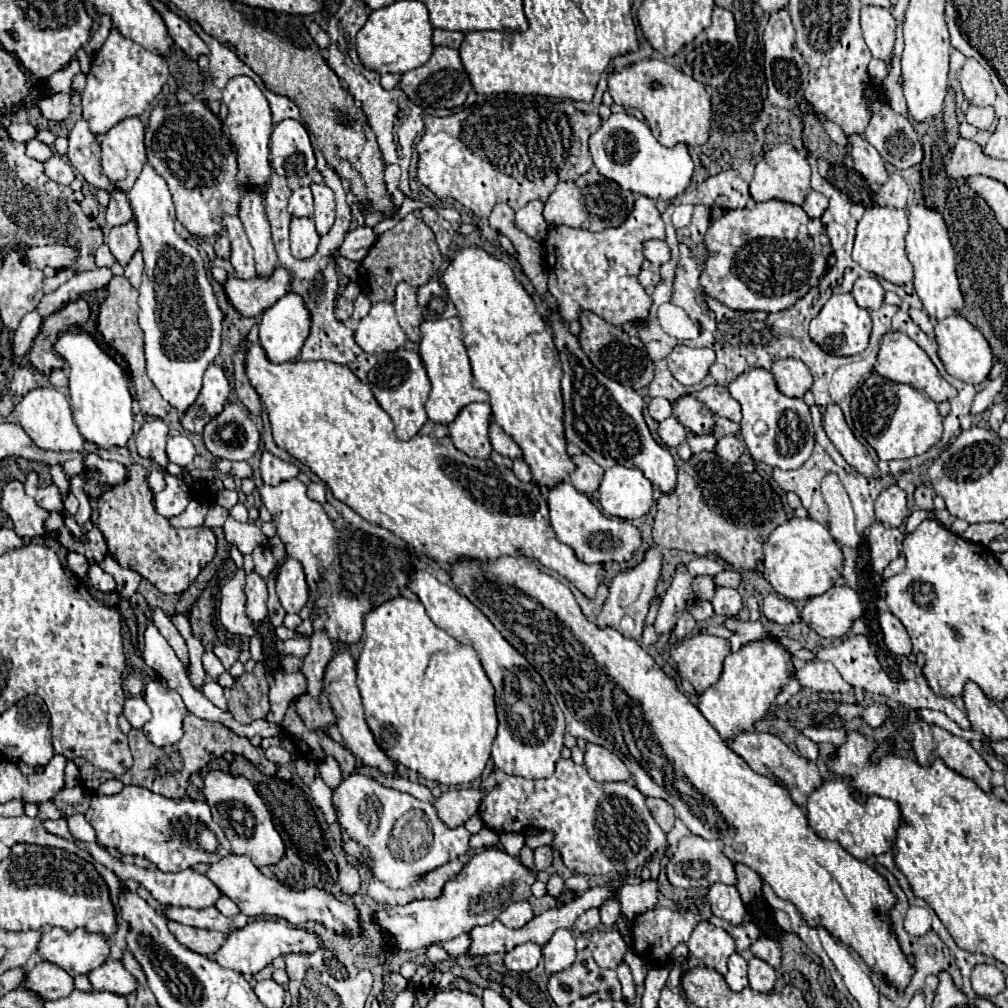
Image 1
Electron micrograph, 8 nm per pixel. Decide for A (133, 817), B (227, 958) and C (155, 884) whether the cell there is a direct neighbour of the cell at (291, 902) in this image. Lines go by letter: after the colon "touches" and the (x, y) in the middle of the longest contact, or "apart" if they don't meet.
A: touches (220, 858)
B: touches (286, 921)
C: touches (213, 883)

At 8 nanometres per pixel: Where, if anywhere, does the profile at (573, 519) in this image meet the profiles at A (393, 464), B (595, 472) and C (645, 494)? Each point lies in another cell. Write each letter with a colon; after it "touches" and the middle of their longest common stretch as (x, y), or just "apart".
A: touches (562, 541)
B: touches (576, 488)
C: touches (616, 516)

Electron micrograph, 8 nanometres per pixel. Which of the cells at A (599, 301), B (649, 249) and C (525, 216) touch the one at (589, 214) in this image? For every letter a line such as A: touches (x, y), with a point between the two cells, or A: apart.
A: touches (600, 230)
B: apart
C: touches (544, 216)

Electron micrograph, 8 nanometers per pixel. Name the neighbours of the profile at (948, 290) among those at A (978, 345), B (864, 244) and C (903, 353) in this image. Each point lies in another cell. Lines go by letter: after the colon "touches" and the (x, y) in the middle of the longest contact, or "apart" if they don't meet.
A: touches (946, 317)
B: touches (905, 245)
C: apart

